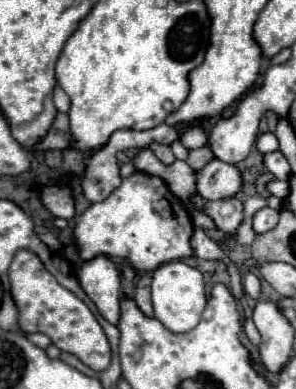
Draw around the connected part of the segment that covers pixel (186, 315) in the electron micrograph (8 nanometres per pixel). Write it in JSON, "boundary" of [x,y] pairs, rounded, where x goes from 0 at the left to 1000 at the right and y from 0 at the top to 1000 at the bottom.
{"boundary":[[[591,668],[537,684],[517,699],[517,730],[510,730],[510,766],[517,766],[517,797],[524,817],[578,853],[611,859],[632,848],[652,848],[672,833],[672,817],[693,797],[699,766],[693,766],[693,725],[666,689]]]}

